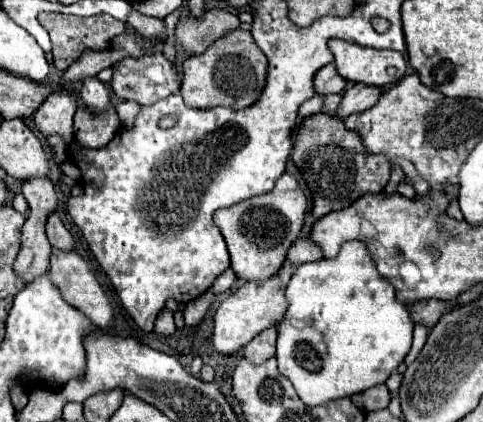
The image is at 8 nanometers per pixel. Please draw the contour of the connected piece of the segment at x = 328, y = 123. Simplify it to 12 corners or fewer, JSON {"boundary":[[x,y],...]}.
{"boundary":[[327,112],[303,118],[291,160],[315,218],[381,192],[385,154]]}

